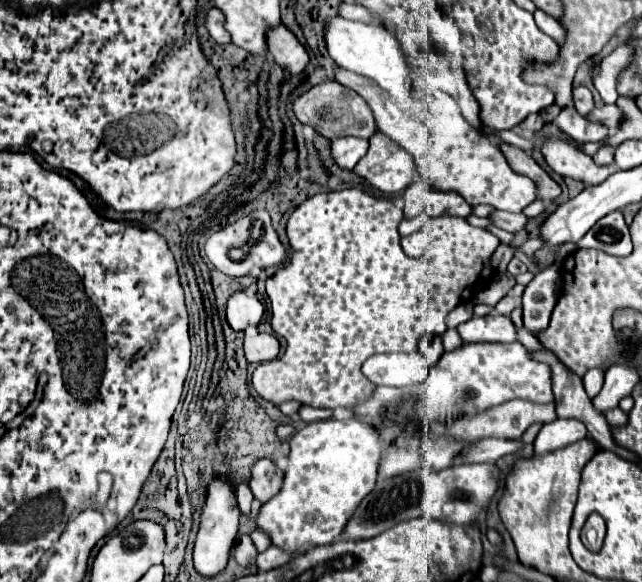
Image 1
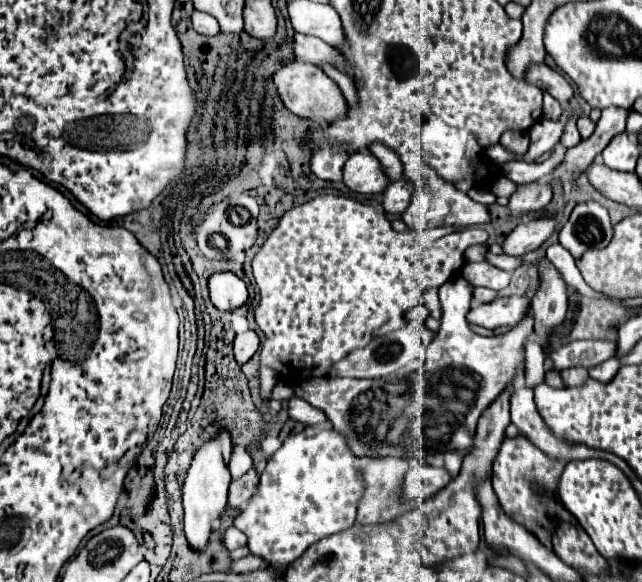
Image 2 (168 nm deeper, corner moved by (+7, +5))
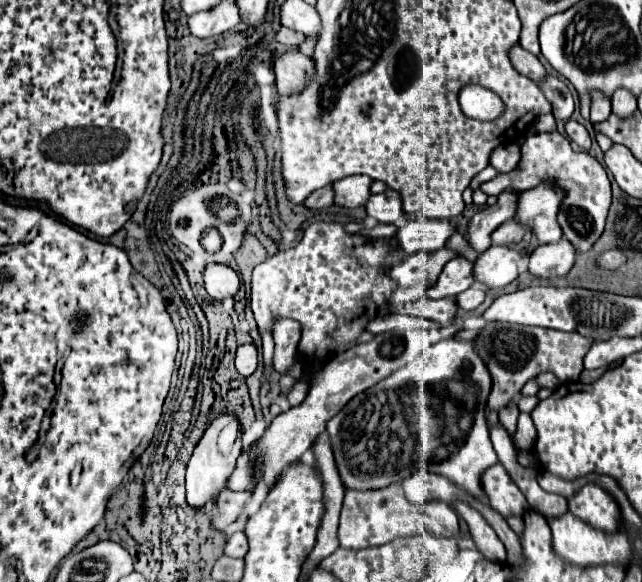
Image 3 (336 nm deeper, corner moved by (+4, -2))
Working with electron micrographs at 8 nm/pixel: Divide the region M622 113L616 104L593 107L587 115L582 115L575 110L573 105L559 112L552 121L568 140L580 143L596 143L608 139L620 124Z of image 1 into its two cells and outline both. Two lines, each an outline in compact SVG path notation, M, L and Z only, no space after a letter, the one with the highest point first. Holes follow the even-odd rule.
M616 104L605 105L602 107L593 107L591 111L588 111L586 115L587 121L600 122L600 125L607 126L607 128L613 132L620 124L622 113Z
M573 105L559 112L552 121L568 140L580 143L596 143L608 139L611 131L600 122L587 121L586 115L579 114Z

